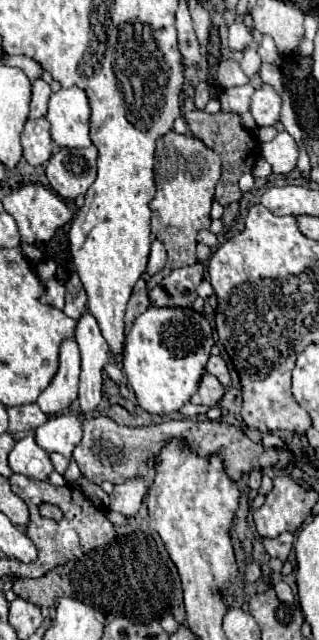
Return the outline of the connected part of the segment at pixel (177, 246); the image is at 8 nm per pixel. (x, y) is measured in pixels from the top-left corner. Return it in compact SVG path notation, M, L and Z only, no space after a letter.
M170 130L156 142L156 196L150 202L152 208L152 234L166 246L168 264L162 272L150 278L150 288L160 284L166 274L184 264L196 262L196 232L210 226L210 206L214 198L214 186L220 180L220 156L208 148L202 140L176 134Z

